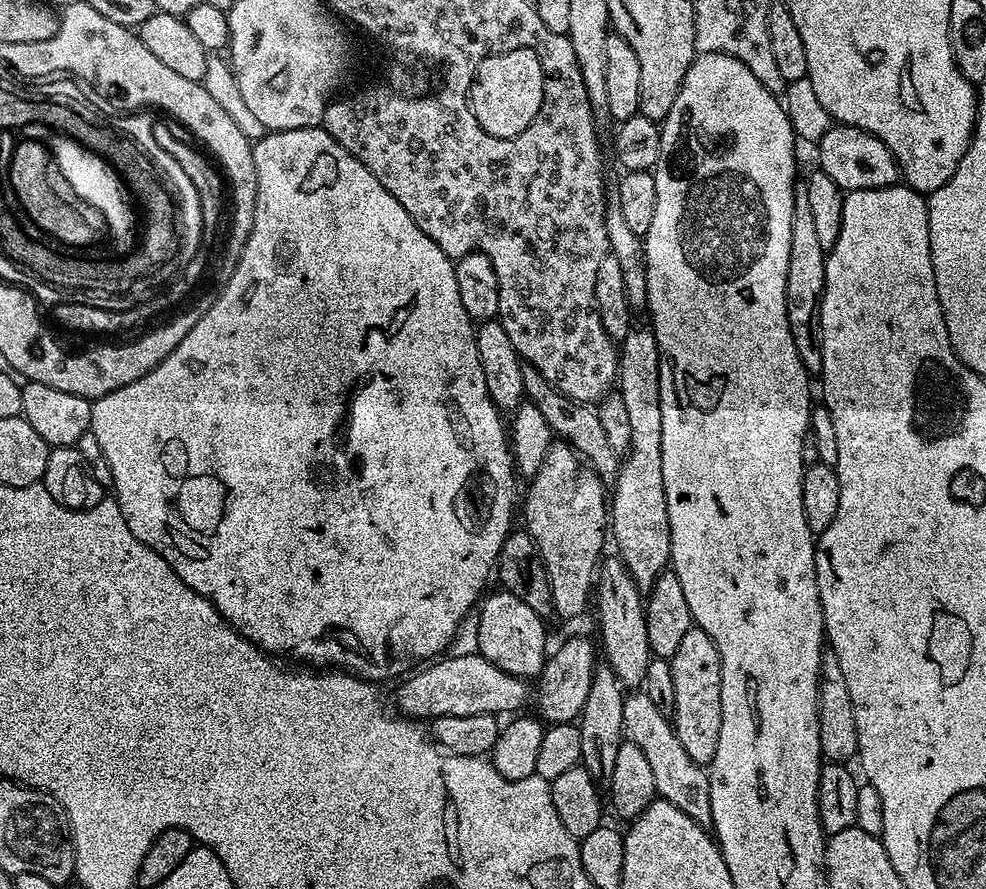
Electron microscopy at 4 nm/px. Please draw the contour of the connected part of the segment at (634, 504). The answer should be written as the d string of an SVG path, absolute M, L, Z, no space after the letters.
M633 326L630 334L618 344L618 363L616 366L618 391L626 406L630 422L630 446L619 461L614 483L610 488L610 540L616 543L615 555L622 563L636 587L641 590L651 588L661 572L669 567L670 522L666 510L666 490L662 486L662 402L660 401L660 351L656 336L651 327Z

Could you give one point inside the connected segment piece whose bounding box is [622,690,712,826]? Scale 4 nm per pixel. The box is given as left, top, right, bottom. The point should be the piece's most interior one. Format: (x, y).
(678, 779)

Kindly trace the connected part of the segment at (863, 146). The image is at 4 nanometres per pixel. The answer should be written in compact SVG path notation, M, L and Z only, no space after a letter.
M833 123L822 134L822 138L815 145L816 156L820 159L819 171L828 175L845 193L854 190L874 190L875 188L889 188L901 179L900 167L896 165L896 160L892 156L891 150L883 144L877 136L870 134L861 128L855 128L849 124Z

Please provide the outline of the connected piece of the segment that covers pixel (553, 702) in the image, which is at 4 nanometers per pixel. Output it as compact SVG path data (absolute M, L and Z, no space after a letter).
M584 636L570 637L554 652L545 659L544 669L534 684L534 704L536 700L537 708L535 711L539 719L548 724L570 724L586 706L586 697L590 694L590 686L594 682L598 652L597 649L596 652L592 649L591 642Z

